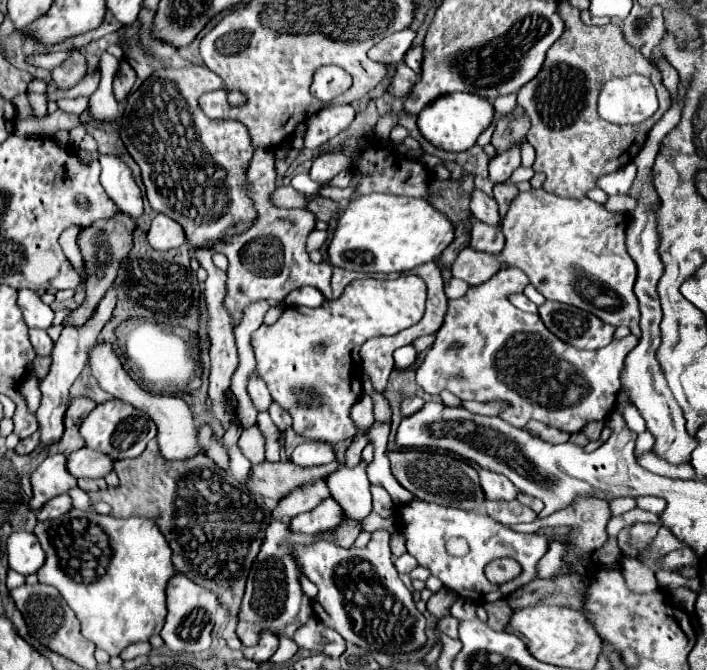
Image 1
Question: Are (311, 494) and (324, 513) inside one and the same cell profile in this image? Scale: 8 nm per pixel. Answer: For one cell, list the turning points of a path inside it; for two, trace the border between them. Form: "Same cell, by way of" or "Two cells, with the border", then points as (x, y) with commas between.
Two cells, with the border (290, 520), (295, 519), (298, 515), (301, 515), (302, 513), (307, 513), (308, 511), (315, 509), (324, 499), (331, 497)

